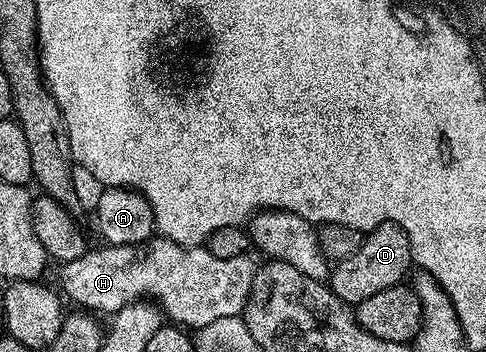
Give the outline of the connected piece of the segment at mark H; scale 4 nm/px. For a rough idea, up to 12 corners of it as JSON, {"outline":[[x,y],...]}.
{"outline":[[162,238],[60,267],[80,309],[134,300],[200,330],[247,307],[254,255]]}

